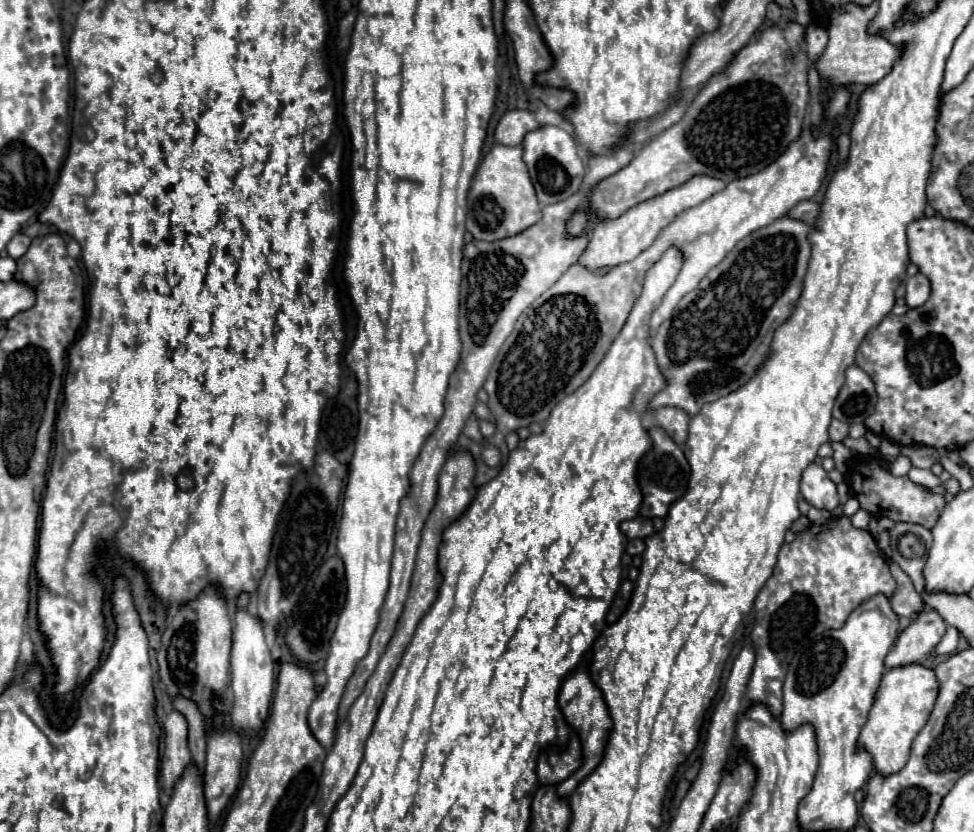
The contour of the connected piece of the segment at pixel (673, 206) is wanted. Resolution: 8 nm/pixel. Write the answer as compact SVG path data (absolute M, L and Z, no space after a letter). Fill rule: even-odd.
M697 175L697 177L689 179L687 183L683 183L677 189L671 189L671 191L659 195L659 197L653 197L649 201L643 201L643 203L635 205L633 209L627 209L617 219L607 219L607 217L601 219L595 225L591 241L589 241L585 253L581 253L577 263L587 267L589 271L599 271L599 269L605 269L605 267L615 267L615 265L633 261L639 253L643 253L645 249L649 249L653 245L653 241L659 237L661 229L665 229L669 225L669 221L675 219L675 215L703 203L711 195L719 193L723 187L725 187L725 183L719 181L719 179L709 179L709 177Z

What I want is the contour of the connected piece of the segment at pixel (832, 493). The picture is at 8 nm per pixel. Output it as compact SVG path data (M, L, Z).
M811 463L803 471L801 497L809 505L813 505L817 509L825 509L825 511L833 511L839 505L839 495L837 495L835 483L827 477L825 469L815 463Z

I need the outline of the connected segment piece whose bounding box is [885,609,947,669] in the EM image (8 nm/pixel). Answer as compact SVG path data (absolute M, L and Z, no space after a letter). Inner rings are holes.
M925 609L909 627L899 633L885 659L885 665L893 669L909 663L927 663L927 657L945 635L945 629L947 625L943 617L935 609Z

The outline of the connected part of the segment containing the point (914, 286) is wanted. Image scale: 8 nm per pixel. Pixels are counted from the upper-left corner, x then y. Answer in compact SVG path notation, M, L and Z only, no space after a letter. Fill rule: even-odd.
M917 273L917 275L909 277L905 285L907 285L905 301L907 301L909 307L921 307L929 299L931 287L929 287L929 279L923 273Z

